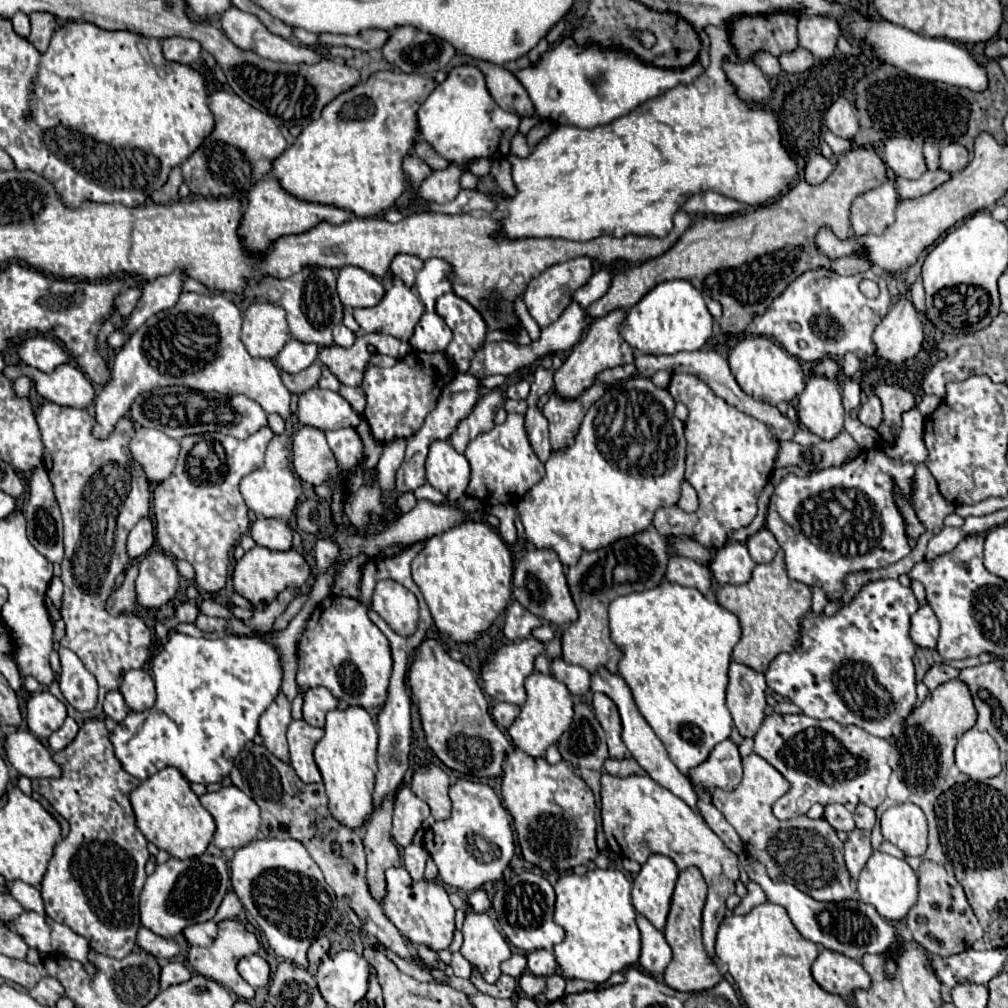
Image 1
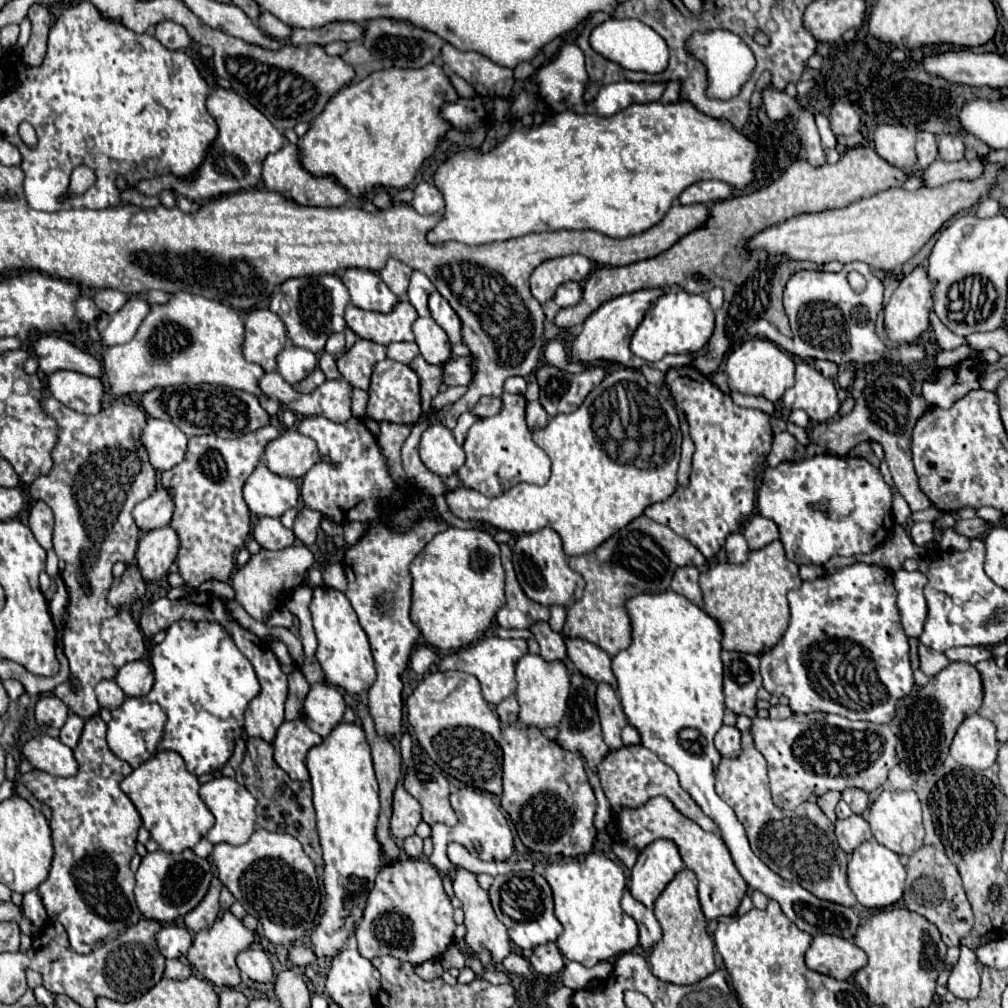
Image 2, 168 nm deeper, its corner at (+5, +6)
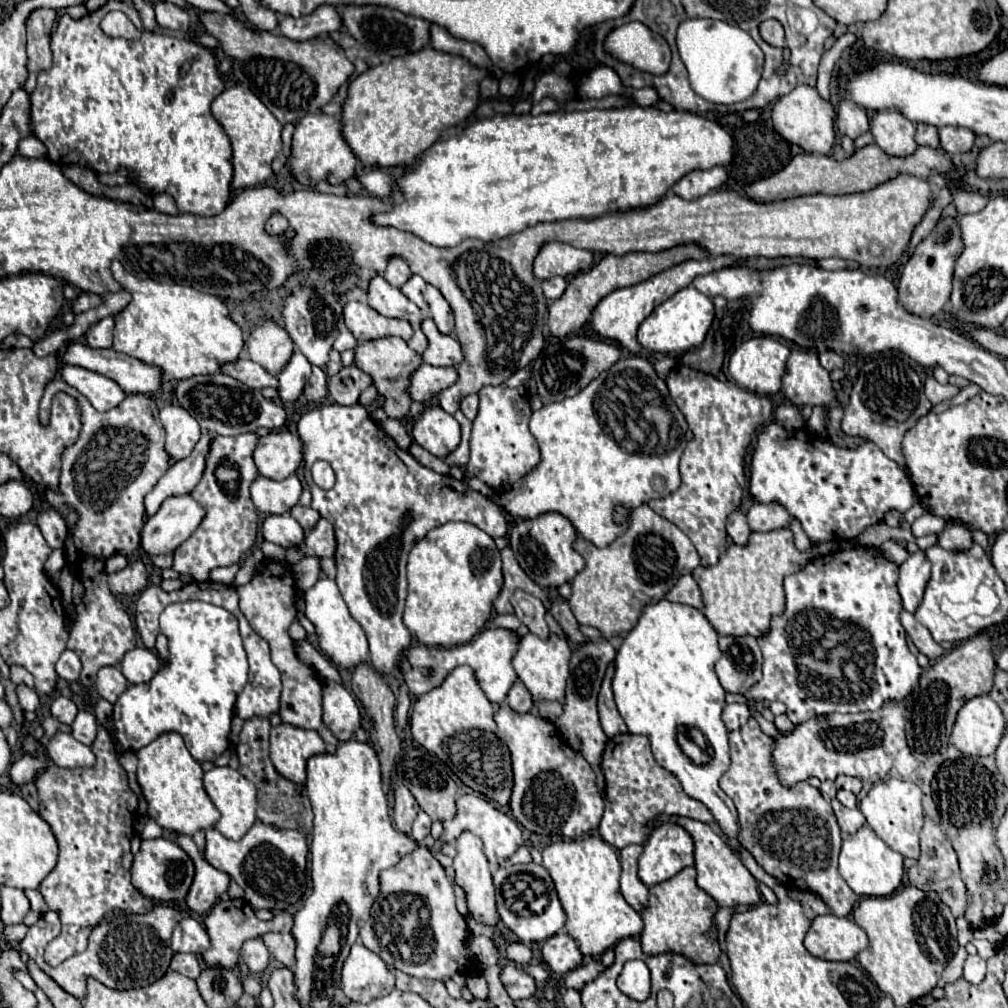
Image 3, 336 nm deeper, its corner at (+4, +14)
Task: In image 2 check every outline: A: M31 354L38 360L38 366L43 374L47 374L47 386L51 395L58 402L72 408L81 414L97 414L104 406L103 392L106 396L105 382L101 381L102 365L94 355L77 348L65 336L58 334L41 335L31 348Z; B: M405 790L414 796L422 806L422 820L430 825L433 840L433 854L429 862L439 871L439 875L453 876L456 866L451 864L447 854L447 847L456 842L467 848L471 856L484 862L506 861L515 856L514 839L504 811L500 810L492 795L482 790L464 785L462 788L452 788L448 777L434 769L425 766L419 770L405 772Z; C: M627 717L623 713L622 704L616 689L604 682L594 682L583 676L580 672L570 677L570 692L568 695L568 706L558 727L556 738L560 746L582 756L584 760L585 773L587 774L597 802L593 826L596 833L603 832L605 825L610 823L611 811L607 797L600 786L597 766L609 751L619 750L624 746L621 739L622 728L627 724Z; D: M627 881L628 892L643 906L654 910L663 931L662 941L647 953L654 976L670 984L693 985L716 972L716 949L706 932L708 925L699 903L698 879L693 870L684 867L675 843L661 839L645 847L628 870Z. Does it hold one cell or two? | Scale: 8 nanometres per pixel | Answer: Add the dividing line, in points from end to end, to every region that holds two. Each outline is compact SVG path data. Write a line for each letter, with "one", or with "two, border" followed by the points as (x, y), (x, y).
A: two, border (48, 375), (57, 369), (71, 369), (99, 378)
B: two, border (452, 788), (448, 802), (457, 818), (456, 822), (453, 825), (442, 822), (430, 825)
C: two, border (596, 682), (596, 712), (602, 739), (610, 750)
D: two, border (683, 866), (660, 892), (652, 909)

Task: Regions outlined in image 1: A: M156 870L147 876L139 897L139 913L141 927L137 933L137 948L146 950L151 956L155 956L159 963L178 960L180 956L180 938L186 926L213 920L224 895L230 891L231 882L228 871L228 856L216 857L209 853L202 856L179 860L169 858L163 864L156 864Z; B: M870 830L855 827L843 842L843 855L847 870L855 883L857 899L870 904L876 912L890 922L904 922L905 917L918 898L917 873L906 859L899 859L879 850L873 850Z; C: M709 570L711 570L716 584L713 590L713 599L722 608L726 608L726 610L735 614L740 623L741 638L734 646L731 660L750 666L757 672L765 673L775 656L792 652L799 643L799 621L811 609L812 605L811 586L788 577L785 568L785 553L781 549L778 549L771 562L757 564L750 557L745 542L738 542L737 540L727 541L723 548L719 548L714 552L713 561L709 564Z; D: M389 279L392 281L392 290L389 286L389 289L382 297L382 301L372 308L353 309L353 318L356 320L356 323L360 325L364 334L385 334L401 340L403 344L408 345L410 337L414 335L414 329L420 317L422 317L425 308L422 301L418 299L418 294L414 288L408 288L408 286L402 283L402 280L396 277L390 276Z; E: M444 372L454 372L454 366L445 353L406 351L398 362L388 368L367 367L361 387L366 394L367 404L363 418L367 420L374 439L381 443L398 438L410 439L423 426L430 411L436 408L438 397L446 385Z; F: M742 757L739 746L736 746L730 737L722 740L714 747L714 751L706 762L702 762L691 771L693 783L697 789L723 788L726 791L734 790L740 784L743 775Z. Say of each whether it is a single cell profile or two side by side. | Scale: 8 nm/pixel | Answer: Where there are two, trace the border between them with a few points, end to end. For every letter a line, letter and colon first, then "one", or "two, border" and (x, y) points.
A: two, border (141, 927), (147, 927), (164, 937), (177, 938)
B: two, border (874, 850), (865, 861), (855, 883)
C: two, border (757, 564), (751, 571), (748, 581), (739, 584), (725, 583), (716, 586)
D: one
E: one
F: one

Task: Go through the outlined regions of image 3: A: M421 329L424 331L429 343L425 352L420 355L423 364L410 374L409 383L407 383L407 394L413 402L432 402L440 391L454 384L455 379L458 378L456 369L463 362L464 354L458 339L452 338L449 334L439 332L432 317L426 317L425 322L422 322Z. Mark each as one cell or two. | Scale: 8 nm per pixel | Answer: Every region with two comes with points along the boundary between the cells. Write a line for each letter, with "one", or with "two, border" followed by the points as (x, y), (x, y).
A: two, border (423, 363), (425, 362), (437, 367), (450, 365), (456, 367)

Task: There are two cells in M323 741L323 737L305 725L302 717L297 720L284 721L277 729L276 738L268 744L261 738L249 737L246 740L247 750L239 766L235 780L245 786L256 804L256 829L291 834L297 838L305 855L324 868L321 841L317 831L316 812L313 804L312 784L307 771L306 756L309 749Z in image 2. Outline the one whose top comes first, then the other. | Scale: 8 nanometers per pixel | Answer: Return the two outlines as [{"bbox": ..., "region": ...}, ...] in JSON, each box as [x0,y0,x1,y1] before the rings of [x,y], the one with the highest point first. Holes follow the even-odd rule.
[{"bbox":[272,717,323,780],"region":[[[302,717],[284,721],[277,729],[272,743],[274,760],[293,780],[310,780],[306,765],[307,752],[321,741],[323,737],[305,725]]]},{"bbox":[235,737,325,868],"region":[[[249,737],[246,740],[247,750],[245,757],[239,766],[235,780],[245,786],[256,804],[256,829],[269,830],[291,834],[297,838],[305,851],[305,855],[315,863],[315,866],[324,868],[325,862],[322,856],[321,841],[317,831],[316,812],[313,804],[312,784],[310,780],[296,781],[289,777],[274,760],[274,748],[261,738]]]}]

